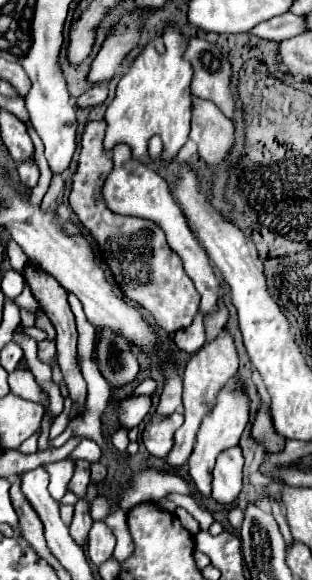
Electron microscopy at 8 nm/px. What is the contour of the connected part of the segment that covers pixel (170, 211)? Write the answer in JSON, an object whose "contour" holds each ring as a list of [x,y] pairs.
{"contour":[[[114,145],[112,149],[112,159],[114,159],[114,169],[112,173],[108,175],[106,183],[104,183],[104,189],[102,189],[102,195],[108,203],[108,207],[120,215],[136,215],[136,217],[142,217],[142,219],[150,219],[150,221],[156,221],[164,233],[166,233],[166,239],[168,239],[168,245],[172,247],[172,251],[176,251],[184,263],[184,269],[188,273],[188,277],[194,281],[202,301],[200,301],[200,311],[198,315],[194,317],[192,325],[186,327],[186,329],[180,329],[176,335],[174,335],[174,343],[182,349],[182,351],[188,351],[188,353],[196,353],[204,343],[206,343],[206,331],[204,331],[204,317],[210,315],[212,311],[216,313],[220,307],[218,307],[218,299],[222,297],[222,287],[220,287],[220,277],[216,275],[216,269],[212,267],[206,251],[200,247],[200,243],[196,241],[196,237],[192,235],[192,231],[188,229],[186,225],[186,219],[182,217],[182,209],[178,207],[178,203],[174,201],[170,189],[168,189],[168,183],[164,177],[160,177],[156,173],[154,167],[150,165],[144,165],[140,163],[138,159],[132,157],[132,151],[128,145]]]}

